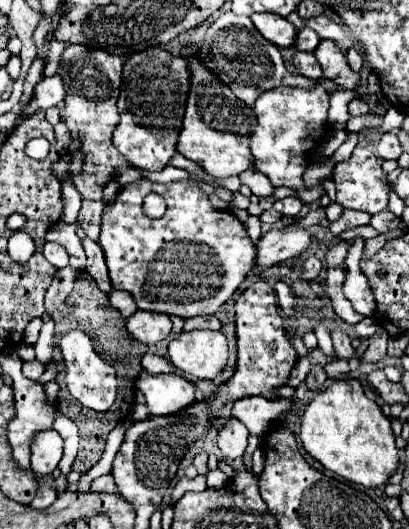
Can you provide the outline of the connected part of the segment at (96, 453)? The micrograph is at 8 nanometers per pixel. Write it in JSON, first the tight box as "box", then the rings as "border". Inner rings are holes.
{"box":[62,374,134,474],"border":[[[118,374],[118,400],[108,412],[94,414],[90,410],[82,410],[82,408],[70,408],[70,412],[62,410],[62,414],[68,416],[70,420],[74,420],[80,430],[80,448],[78,448],[78,456],[72,466],[76,472],[80,472],[80,474],[88,472],[94,464],[98,464],[110,430],[122,418],[128,416],[132,402],[134,402],[134,382],[126,384],[120,380],[120,374]]]}

